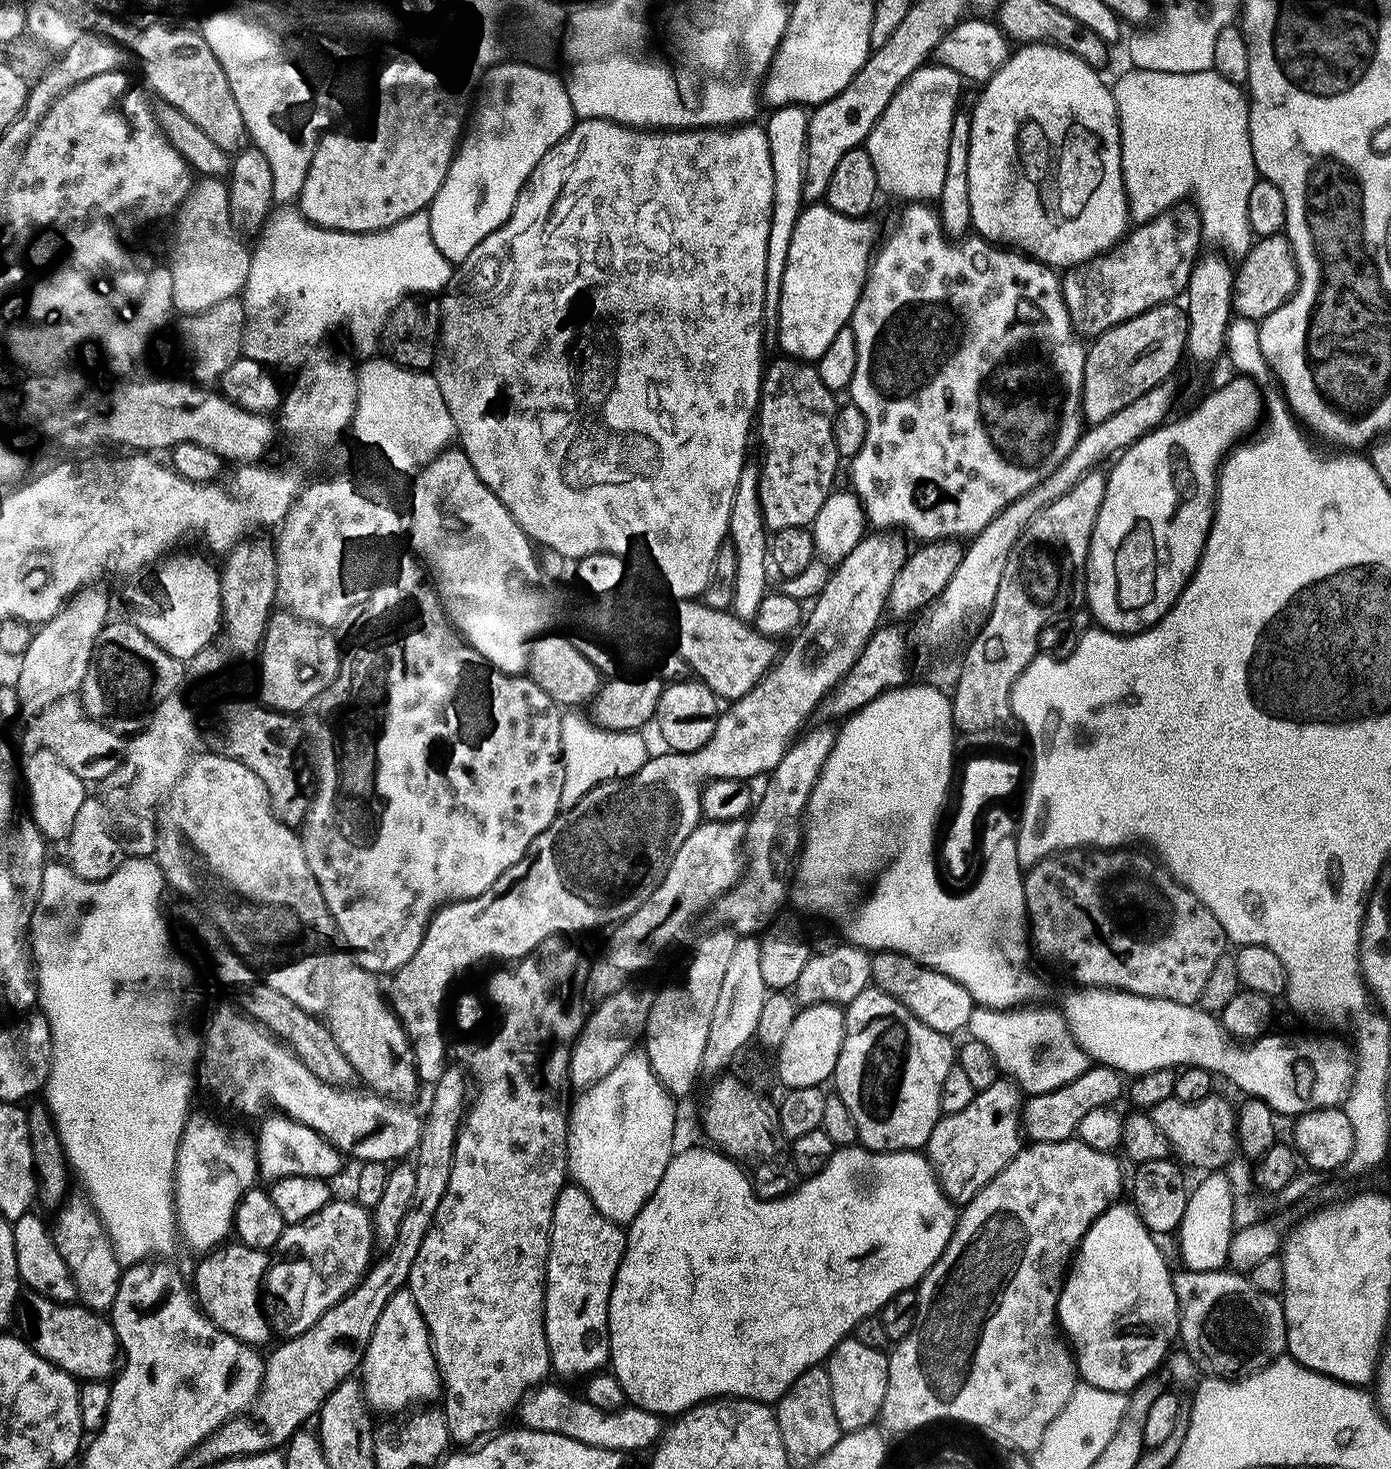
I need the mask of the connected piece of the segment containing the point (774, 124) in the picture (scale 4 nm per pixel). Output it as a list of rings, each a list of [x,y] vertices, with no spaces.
[[[787,104],[771,113],[766,131],[770,142],[770,166],[774,166],[774,206],[770,218],[770,238],[794,238],[794,226],[806,207],[802,182],[806,174],[806,142],[809,113],[799,104]]]

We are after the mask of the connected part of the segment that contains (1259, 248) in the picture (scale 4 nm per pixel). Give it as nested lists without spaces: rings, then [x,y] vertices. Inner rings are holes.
[[[1283,231],[1259,237],[1239,264],[1232,282],[1232,306],[1245,320],[1259,322],[1265,316],[1274,314],[1274,310],[1278,310],[1278,306],[1285,304],[1294,294],[1300,280],[1292,247]]]

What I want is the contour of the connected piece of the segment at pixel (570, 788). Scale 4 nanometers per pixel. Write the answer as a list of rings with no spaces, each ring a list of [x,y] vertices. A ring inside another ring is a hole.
[[[566,710],[561,713],[563,782],[560,809],[572,809],[578,802],[604,781],[630,777],[638,772],[650,758],[650,751],[643,733],[639,731],[607,731],[600,728],[584,713]]]

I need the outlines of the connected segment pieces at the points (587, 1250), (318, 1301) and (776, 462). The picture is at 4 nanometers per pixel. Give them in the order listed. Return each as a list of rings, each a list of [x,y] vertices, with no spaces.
[[[574,1182],[561,1188],[554,1206],[552,1236],[548,1239],[548,1267],[544,1269],[544,1329],[548,1356],[552,1359],[551,1371],[555,1375],[557,1372],[560,1376],[587,1378],[609,1363],[608,1307],[627,1245],[625,1229],[602,1215],[598,1206],[590,1202],[584,1188]]]
[[[334,1198],[309,1220],[287,1225],[280,1244],[293,1244],[300,1255],[293,1260],[280,1260],[277,1264],[275,1261],[266,1273],[267,1295],[269,1292],[280,1307],[276,1320],[274,1316],[274,1328],[281,1332],[281,1337],[287,1338],[310,1330],[310,1326],[314,1326],[314,1322],[318,1322],[326,1310],[350,1295],[364,1279],[374,1260],[374,1237],[369,1209],[352,1198]]]
[[[779,358],[767,365],[760,381],[760,407],[758,409],[758,436],[764,447],[764,460],[760,470],[760,505],[765,529],[769,533],[786,530],[788,527],[808,528],[816,520],[818,510],[834,491],[836,467],[842,457],[834,446],[832,423],[838,407],[837,397],[822,382],[815,366],[795,358]]]

